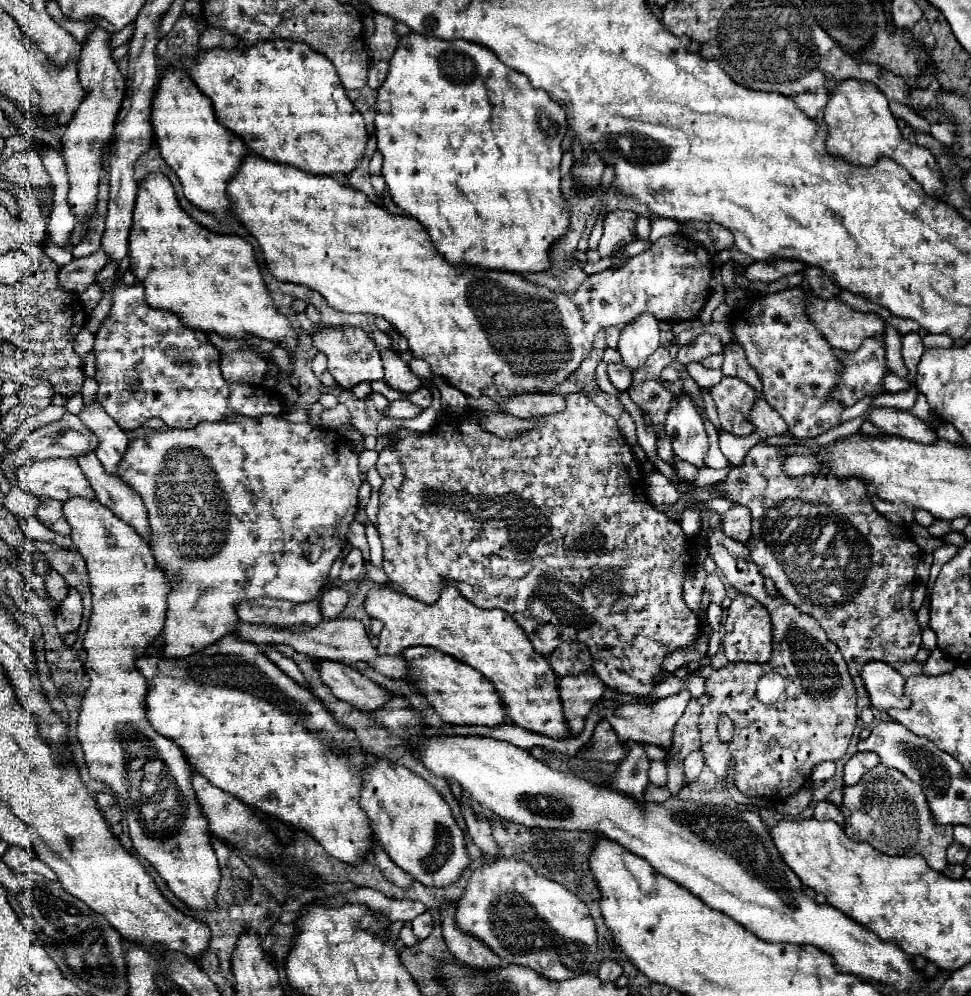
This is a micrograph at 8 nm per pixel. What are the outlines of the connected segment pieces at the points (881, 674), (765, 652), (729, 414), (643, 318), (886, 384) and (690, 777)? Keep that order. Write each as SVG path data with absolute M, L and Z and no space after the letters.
M866 663L860 673L864 687L870 695L872 707L880 711L888 711L892 707L906 709L910 707L910 699L904 695L904 677L888 663Z
M742 593L736 599L732 599L732 605L728 607L728 617L726 617L726 635L722 641L722 651L728 657L728 661L766 663L770 659L772 623L766 607L760 601Z
M722 377L718 385L712 387L712 397L718 407L720 425L724 431L744 437L754 431L748 421L748 411L754 403L754 389L740 377Z
M640 315L620 333L618 351L624 367L636 371L658 349L658 321L652 315Z
M889 372L883 380L883 388L888 392L904 391L911 387L911 383L906 379L901 379L893 372Z
M694 749L686 759L684 759L684 785L692 783L698 779L700 771L704 769L704 755L700 749Z

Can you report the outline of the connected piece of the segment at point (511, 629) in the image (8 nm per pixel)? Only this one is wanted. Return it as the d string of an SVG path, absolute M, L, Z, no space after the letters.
M372 585L364 601L364 611L384 623L384 629L378 637L378 651L382 655L396 655L412 645L434 647L480 671L484 679L494 685L512 723L548 737L570 735L562 707L526 707L528 701L560 701L556 689L558 685L546 657L534 651L524 631L506 611L480 609L450 585L442 589L438 601L432 605L396 591L392 585Z

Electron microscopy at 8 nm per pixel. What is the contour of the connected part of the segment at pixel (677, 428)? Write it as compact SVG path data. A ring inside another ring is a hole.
M680 395L672 411L666 419L666 435L672 439L674 453L694 465L696 469L704 469L704 457L708 453L708 435L704 431L704 423L694 409L692 401L686 395Z

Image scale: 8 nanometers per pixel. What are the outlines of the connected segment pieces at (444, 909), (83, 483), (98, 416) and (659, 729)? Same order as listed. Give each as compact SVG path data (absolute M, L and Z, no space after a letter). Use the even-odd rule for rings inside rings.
M456 901L442 903L440 907L442 935L448 949L456 957L456 961L472 965L472 967L486 967L486 969L500 967L502 959L486 943L480 943L480 939L470 937L468 933L460 931L454 923L454 915L456 915Z
M44 459L22 465L16 471L18 487L38 499L66 501L70 497L94 497L94 491L84 477L76 459Z
M96 397L90 403L82 405L78 417L100 439L100 445L96 447L96 457L100 459L104 469L108 473L116 473L116 467L128 447L126 431L110 419L110 415L104 411L104 407L100 407L100 401Z
M684 689L684 691L676 693L676 695L658 699L656 703L650 703L650 705L618 703L618 707L614 707L614 709L600 707L600 715L602 715L602 719L606 719L612 725L612 729L618 733L618 739L622 743L632 739L632 741L638 741L638 743L652 743L652 745L658 745L658 747L670 747L672 745L674 723L684 713L688 701L690 701L690 691Z

